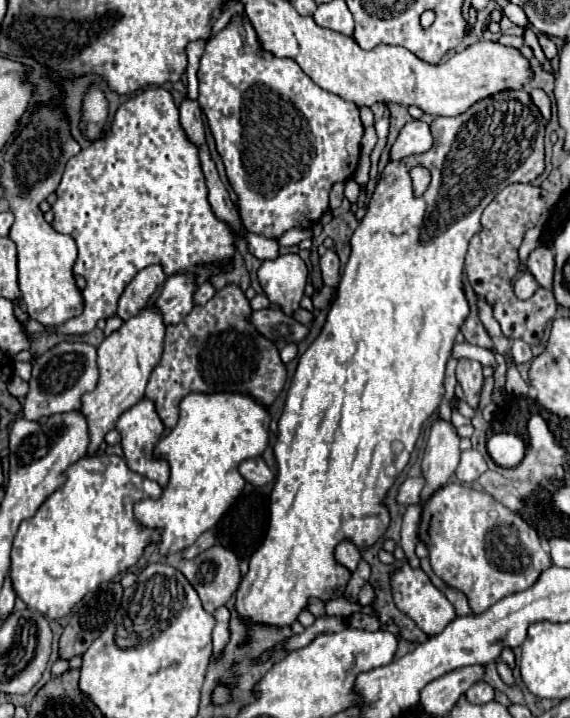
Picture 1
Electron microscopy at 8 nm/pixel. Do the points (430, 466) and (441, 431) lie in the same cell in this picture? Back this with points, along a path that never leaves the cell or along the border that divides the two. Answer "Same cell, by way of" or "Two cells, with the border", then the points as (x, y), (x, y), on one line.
Same cell, by way of (442, 449)

